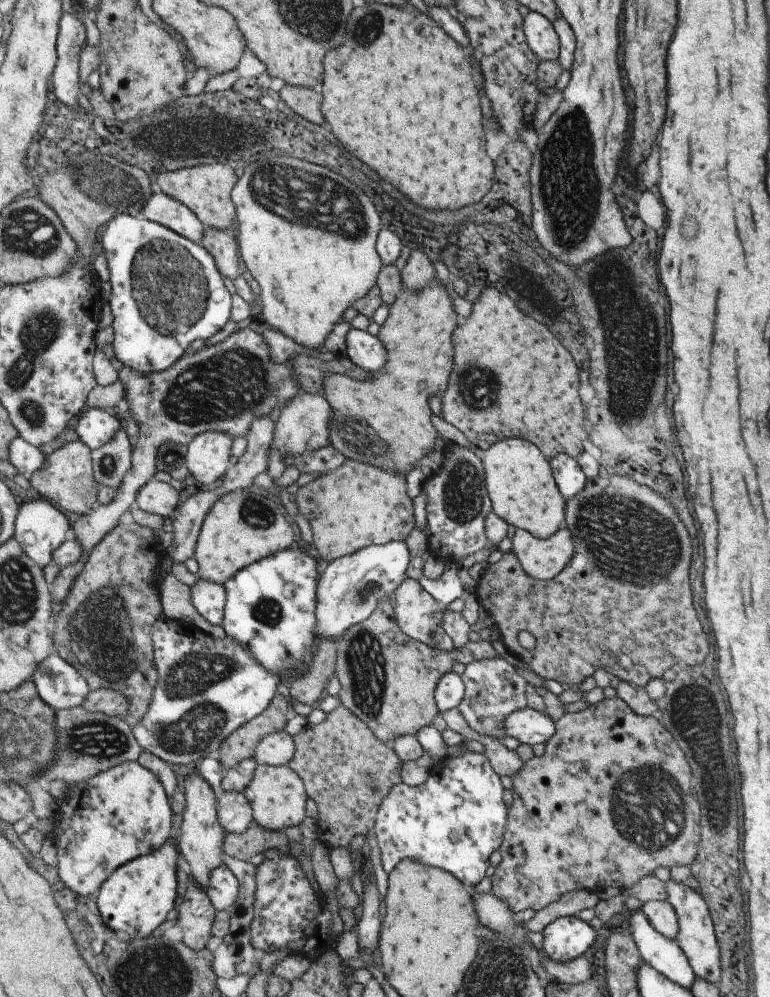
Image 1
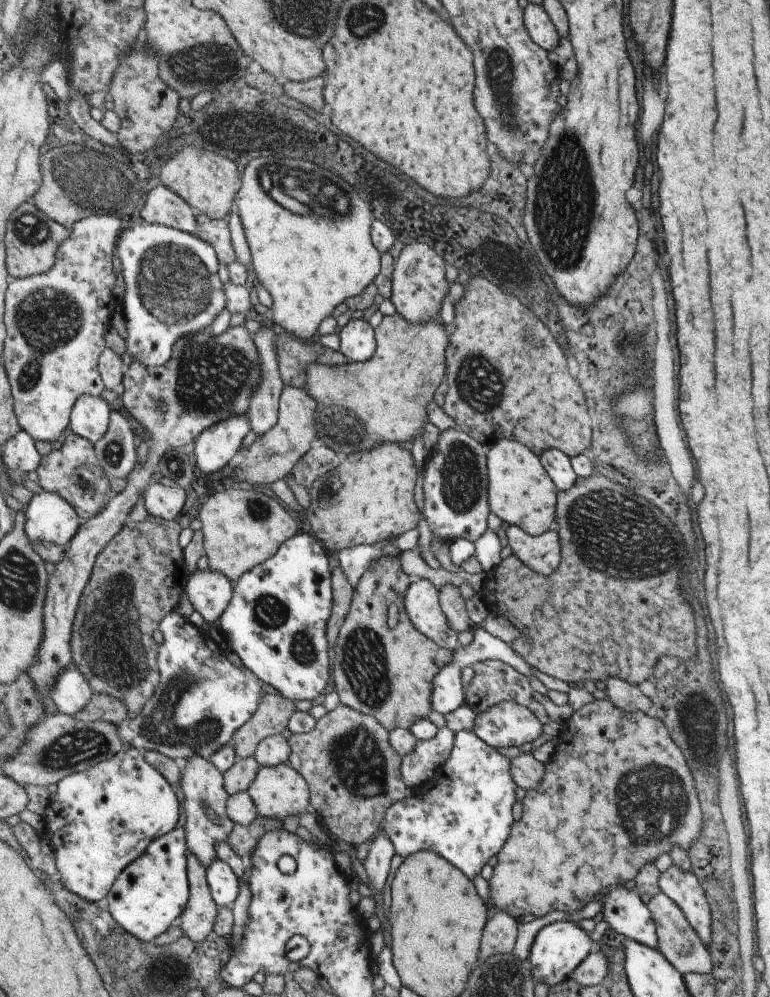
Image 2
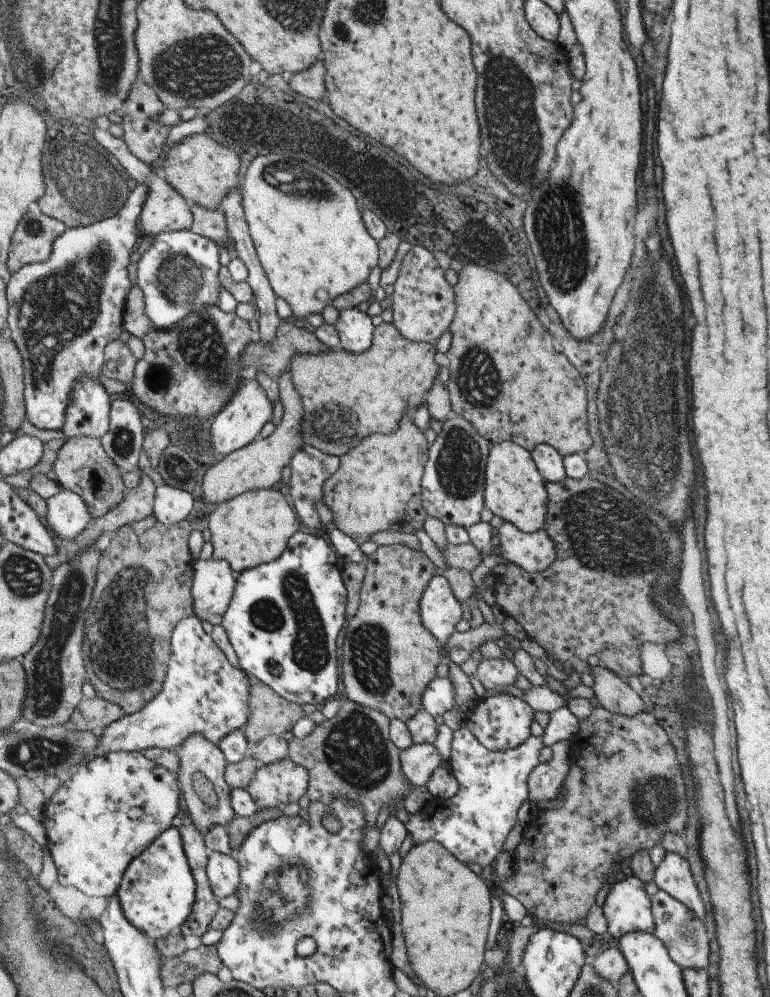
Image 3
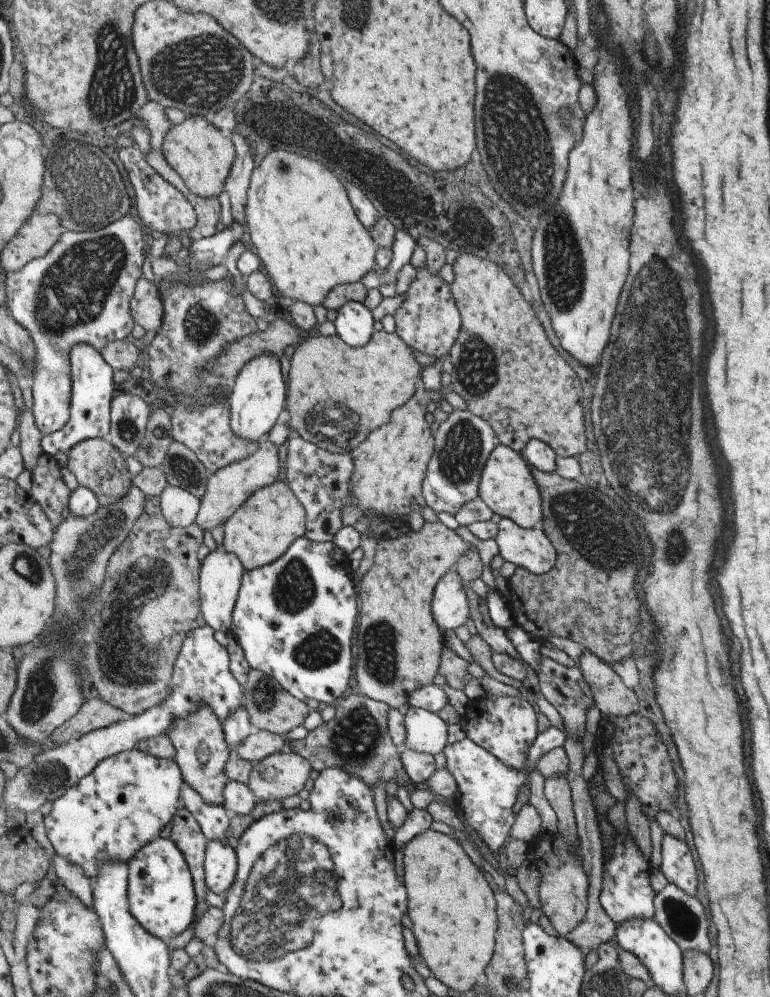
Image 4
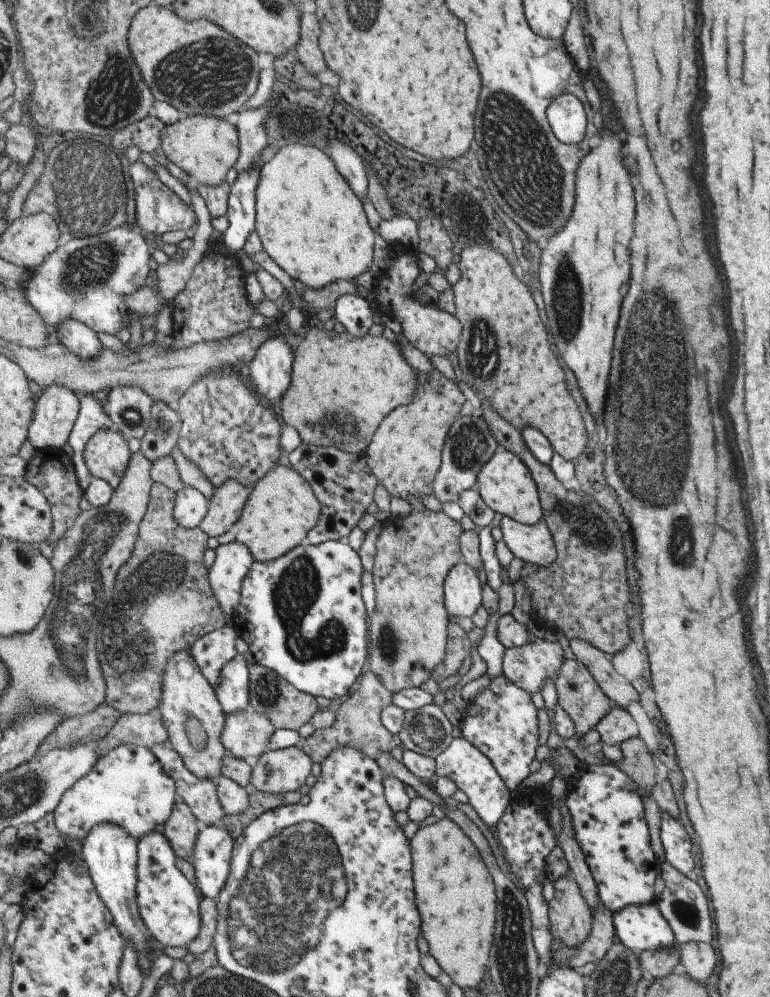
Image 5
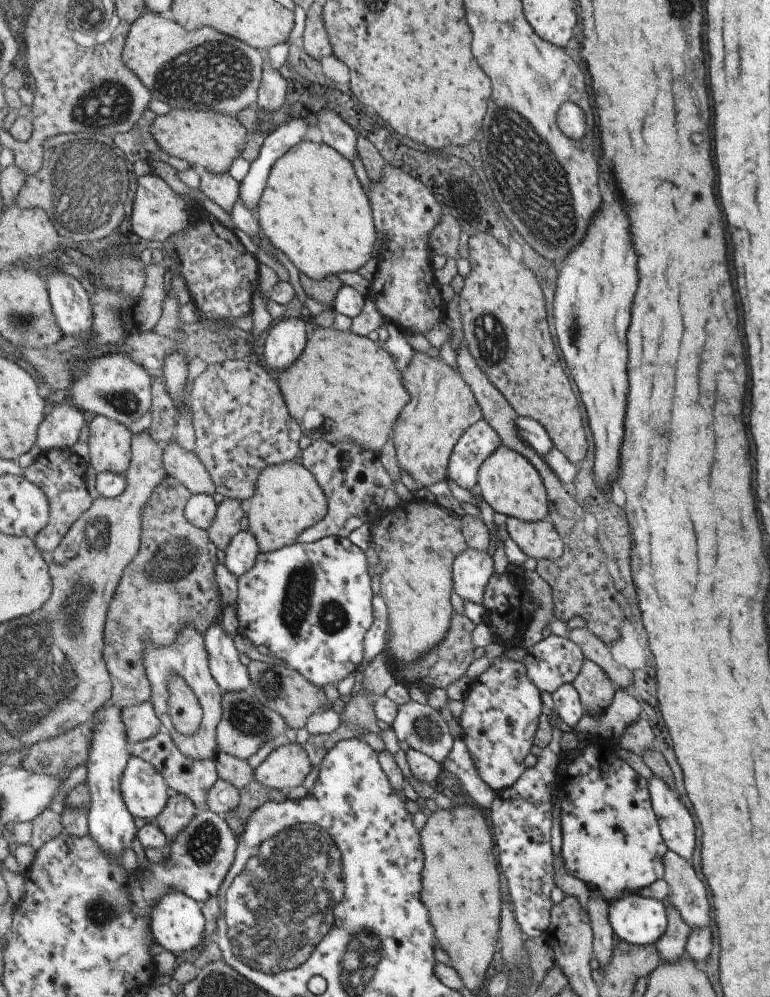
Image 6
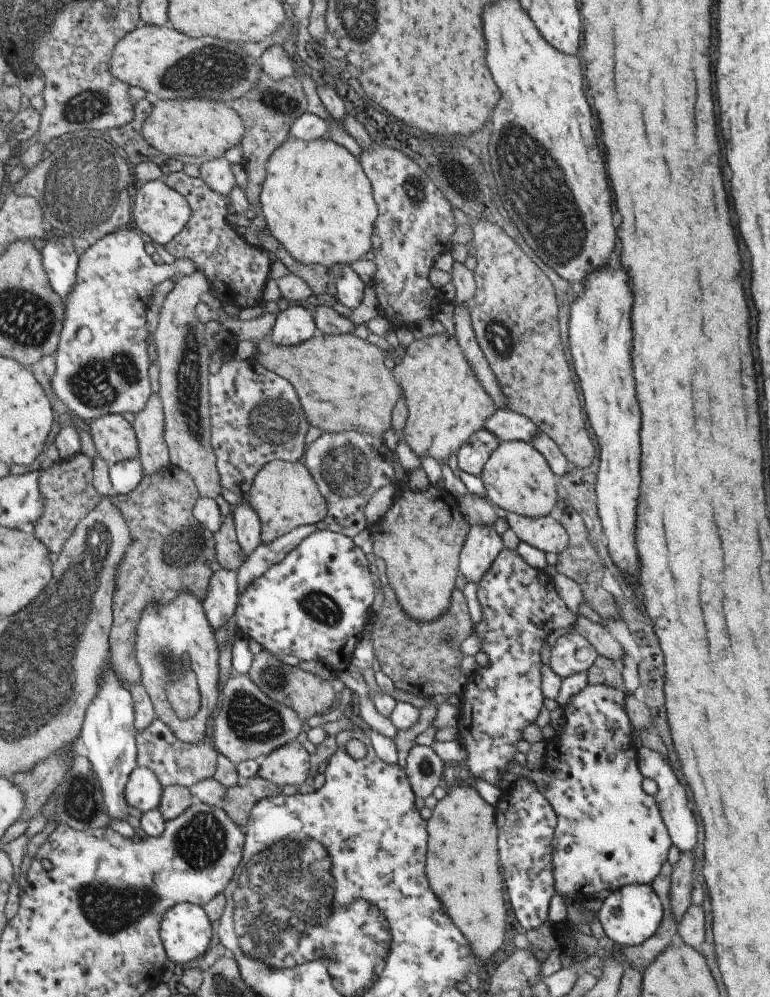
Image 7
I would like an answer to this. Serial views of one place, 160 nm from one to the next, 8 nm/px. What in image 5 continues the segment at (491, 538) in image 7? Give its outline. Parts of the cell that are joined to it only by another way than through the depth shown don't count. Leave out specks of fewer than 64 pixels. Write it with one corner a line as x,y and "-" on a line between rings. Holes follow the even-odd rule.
461,560
451,570
445,583
448,613
452,616
473,616
483,604
483,584
479,572

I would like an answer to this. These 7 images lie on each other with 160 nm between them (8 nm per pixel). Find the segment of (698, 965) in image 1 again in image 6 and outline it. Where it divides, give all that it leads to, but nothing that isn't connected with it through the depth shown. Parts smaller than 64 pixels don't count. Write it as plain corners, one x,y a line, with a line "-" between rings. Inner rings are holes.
652,774
648,779
650,803
658,820
663,842
669,850
689,858
695,848
695,824
687,808
675,798
669,785

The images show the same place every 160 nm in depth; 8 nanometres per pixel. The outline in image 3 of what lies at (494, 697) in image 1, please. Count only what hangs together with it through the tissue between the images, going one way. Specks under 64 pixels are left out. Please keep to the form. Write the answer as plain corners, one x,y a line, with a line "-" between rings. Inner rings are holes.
485,659
478,668
476,677
479,678
486,692
483,698
497,693
504,693
503,688
515,684
520,670
509,659

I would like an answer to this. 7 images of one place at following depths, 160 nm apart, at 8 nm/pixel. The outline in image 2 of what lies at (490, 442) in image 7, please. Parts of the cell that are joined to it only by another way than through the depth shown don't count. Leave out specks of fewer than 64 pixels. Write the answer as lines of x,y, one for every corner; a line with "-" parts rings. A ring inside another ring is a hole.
457,427
439,434
436,446
423,466
423,513
433,535
449,543
456,538
466,538
476,543
488,529
488,518
492,513
488,487
490,448

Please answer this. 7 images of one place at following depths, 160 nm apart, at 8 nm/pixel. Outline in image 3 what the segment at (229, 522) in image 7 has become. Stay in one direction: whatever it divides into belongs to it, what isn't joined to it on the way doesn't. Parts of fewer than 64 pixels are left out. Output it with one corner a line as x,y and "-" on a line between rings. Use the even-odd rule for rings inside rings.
291,364
287,366
284,374
277,378
279,398
283,407
280,422
275,424
274,431
268,437
257,438
237,452
224,456
221,461
207,469
199,492
202,503
217,506
249,491
273,488
273,484
281,480
283,468
291,462
295,452
304,443
302,420
305,419
306,410
303,408
302,396
295,388
290,368
-
299,434
302,439
299,438

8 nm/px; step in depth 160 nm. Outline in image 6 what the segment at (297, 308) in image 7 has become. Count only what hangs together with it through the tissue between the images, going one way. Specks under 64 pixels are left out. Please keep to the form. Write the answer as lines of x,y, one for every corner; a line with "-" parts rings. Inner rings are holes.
297,317
282,318
265,339
263,364
276,375
286,371
303,354
309,341
305,321

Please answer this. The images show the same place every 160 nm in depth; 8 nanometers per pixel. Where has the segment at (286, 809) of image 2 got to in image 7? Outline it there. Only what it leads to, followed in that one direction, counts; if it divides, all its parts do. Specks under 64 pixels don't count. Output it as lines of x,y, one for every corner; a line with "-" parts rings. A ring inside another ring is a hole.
297,741
279,747
264,758
258,772
264,779
274,782
278,787
293,786
295,789
309,778
311,755
305,746

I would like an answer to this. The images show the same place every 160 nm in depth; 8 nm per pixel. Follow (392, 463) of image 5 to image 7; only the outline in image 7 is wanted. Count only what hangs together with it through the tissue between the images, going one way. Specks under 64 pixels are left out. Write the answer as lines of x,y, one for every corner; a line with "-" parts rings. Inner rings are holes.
445,331
445,333
434,334
413,341
404,350
403,357
396,361
392,371
404,389
406,401
410,408
403,436
418,458
420,456
431,456
437,462
446,464
450,456
459,452
474,432
485,428
486,420
499,410
495,399
483,386
475,369
471,366
470,360
455,333
451,336

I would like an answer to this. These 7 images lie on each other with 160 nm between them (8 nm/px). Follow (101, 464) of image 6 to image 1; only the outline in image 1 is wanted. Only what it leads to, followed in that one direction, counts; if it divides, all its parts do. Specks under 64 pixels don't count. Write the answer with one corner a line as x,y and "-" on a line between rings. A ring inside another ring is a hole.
80,438
61,445
47,456
45,466
28,478
30,486
37,490
43,499
69,512
85,514
97,500
100,500
101,486
95,478
93,450

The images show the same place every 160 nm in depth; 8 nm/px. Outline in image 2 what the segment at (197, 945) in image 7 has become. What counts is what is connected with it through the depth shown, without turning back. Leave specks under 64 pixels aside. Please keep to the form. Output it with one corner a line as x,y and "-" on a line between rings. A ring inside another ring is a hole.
184,827
174,828
170,833
155,839
150,847
119,875
106,900
115,920
125,931
130,932
141,941
151,943
155,942
158,936
167,932
175,924
177,918
181,917
181,912
187,908
191,896
190,876
188,875
189,852
186,829

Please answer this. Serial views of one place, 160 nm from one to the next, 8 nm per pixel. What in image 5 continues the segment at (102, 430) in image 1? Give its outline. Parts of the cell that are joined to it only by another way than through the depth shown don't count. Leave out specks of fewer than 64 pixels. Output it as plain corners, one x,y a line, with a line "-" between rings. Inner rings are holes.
67,319
62,324
56,340
82,359
94,359
105,347
98,337
98,332
77,319
-
87,394
82,395
83,398
80,399
82,410
68,444
73,451
72,460
78,473
78,479
81,481
82,488
87,490
94,476
86,463
84,450
101,428
107,427
113,430
116,428
111,417
106,413
105,406
101,406
95,398
86,396

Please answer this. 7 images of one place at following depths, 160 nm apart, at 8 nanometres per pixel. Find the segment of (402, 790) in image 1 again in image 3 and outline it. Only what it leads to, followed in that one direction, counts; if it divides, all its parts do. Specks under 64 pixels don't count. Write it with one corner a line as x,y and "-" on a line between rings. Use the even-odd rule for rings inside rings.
467,726
454,732
451,772
460,784
459,792
449,800
431,798
421,812
409,812
406,824
412,835
412,845
437,841
450,850
460,861
473,862
481,867
493,866
504,851
509,833
517,826
517,812
523,802
531,800
528,785
531,773
541,764
544,733
533,736
509,751
492,751

